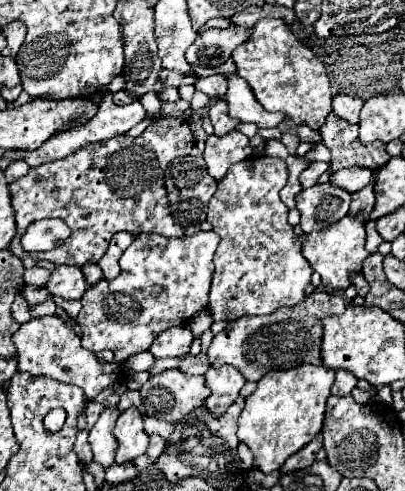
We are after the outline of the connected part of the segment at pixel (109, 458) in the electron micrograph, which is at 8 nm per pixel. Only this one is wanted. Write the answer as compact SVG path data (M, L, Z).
M106 407L96 425L92 427L90 431L90 445L92 445L92 451L94 451L94 461L96 463L102 463L104 467L110 467L114 463L114 453L116 453L116 439L112 435L114 431L114 425L116 425L116 419L118 419L118 407Z

